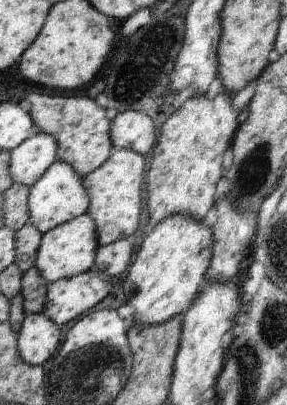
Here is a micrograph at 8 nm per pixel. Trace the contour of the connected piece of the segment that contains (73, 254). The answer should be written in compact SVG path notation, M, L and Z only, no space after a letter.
M84 213L50 229L42 235L35 256L35 266L47 284L69 279L85 273L95 266L96 249L99 247L94 219Z

